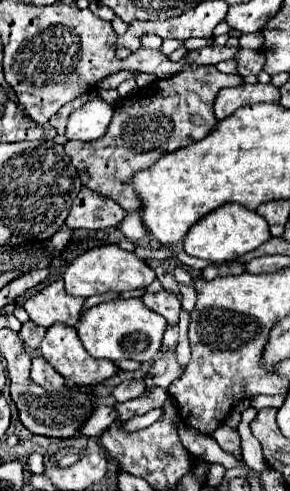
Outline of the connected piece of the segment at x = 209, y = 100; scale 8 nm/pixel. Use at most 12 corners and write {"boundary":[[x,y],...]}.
{"boundary":[[187,67],[65,145],[81,183],[139,213],[133,175],[203,139],[239,75]]}

